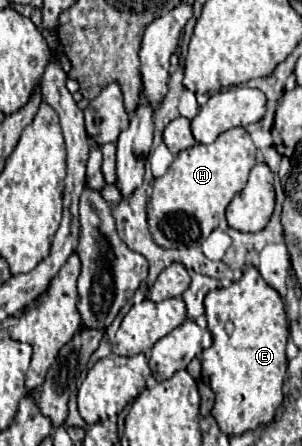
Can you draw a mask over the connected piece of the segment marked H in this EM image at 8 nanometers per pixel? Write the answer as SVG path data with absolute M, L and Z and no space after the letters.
M230 128L224 134L220 134L212 144L194 144L188 150L182 150L168 172L152 182L152 196L148 200L148 226L150 232L162 248L184 248L184 246L200 246L206 236L220 224L224 218L226 206L230 200L246 186L248 174L256 164L256 146L250 138L250 134L240 128Z

